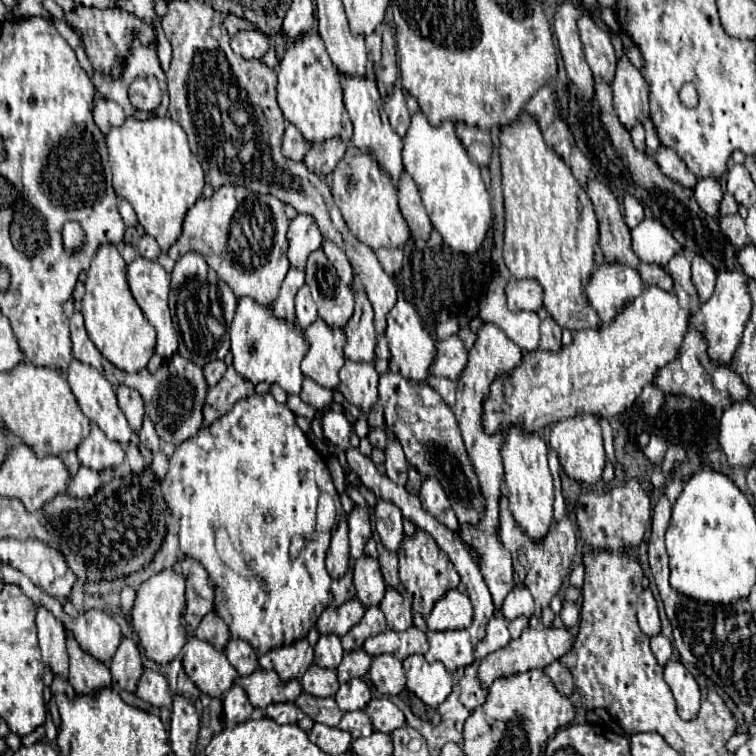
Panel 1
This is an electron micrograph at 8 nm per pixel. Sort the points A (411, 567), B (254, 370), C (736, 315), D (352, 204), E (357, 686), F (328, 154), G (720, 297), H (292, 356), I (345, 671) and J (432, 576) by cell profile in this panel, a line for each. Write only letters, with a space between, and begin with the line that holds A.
A J
B H
C G
D
E
F
I

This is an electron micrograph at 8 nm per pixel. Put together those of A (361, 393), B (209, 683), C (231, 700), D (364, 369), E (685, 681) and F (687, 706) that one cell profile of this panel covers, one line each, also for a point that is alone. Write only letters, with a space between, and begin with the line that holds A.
A D
B
C
E F

